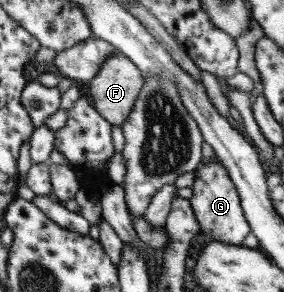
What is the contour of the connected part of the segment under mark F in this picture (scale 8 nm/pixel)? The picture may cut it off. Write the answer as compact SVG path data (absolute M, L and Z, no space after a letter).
M113 53L109 61L105 61L105 65L101 67L99 75L89 83L88 96L105 120L111 122L113 126L122 127L129 121L137 98L145 85L147 85L147 79L141 69L123 53Z

